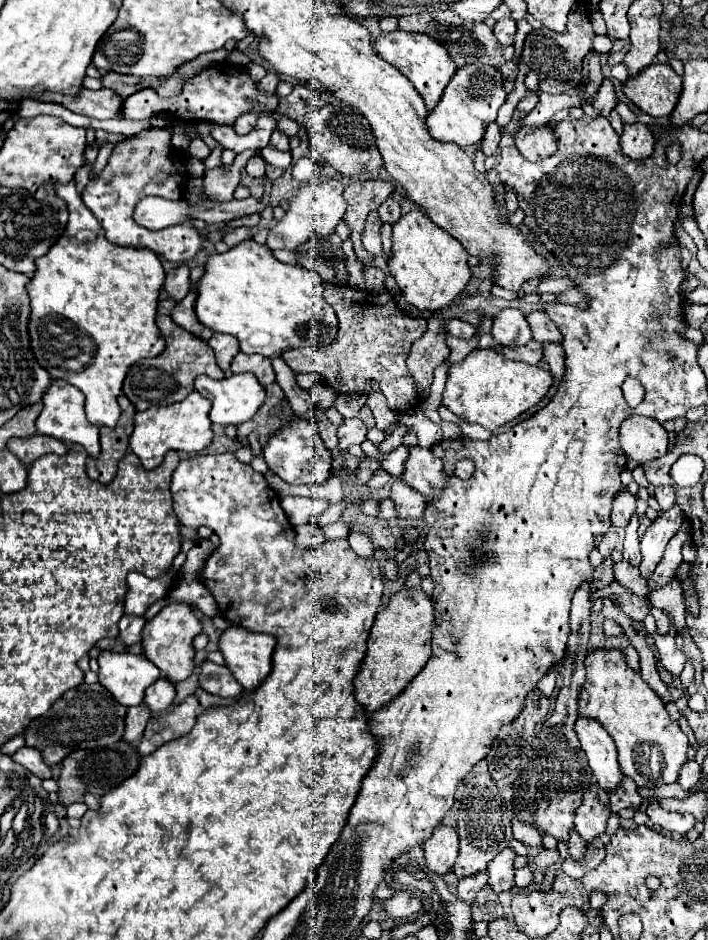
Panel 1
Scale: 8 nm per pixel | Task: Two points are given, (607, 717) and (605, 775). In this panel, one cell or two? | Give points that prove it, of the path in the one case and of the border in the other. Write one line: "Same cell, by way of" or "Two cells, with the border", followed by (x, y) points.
Two cells, with the border (578, 716), (592, 718), (595, 722), (600, 723), (608, 732), (608, 735), (616, 744), (617, 760), (625, 776)

